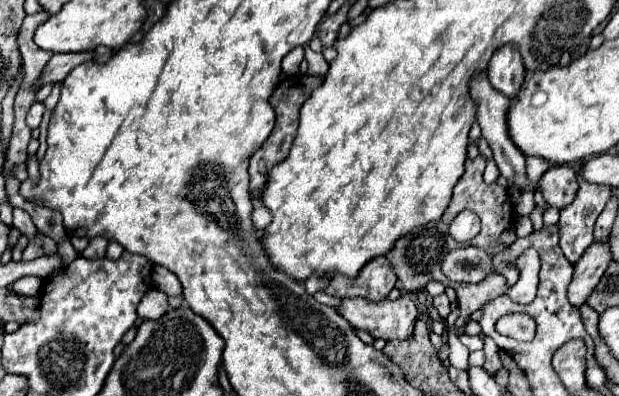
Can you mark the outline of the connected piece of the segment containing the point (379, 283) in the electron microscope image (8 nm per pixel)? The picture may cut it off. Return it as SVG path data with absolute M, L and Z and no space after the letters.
M378 256L372 262L368 262L360 270L358 278L354 280L336 274L330 280L328 288L324 288L324 292L326 294L354 294L354 296L338 296L338 298L364 298L370 302L380 302L396 286L396 280L398 278L390 262L384 256Z

